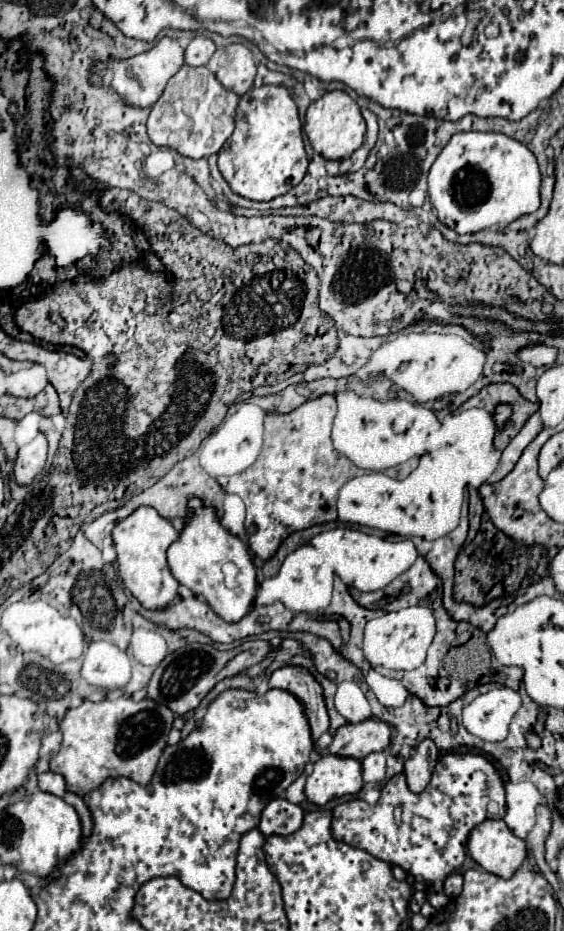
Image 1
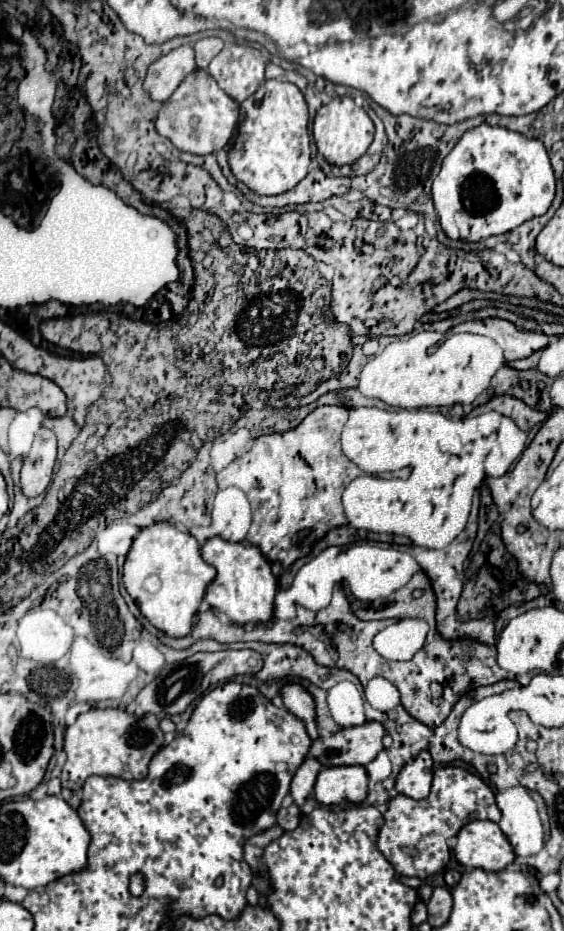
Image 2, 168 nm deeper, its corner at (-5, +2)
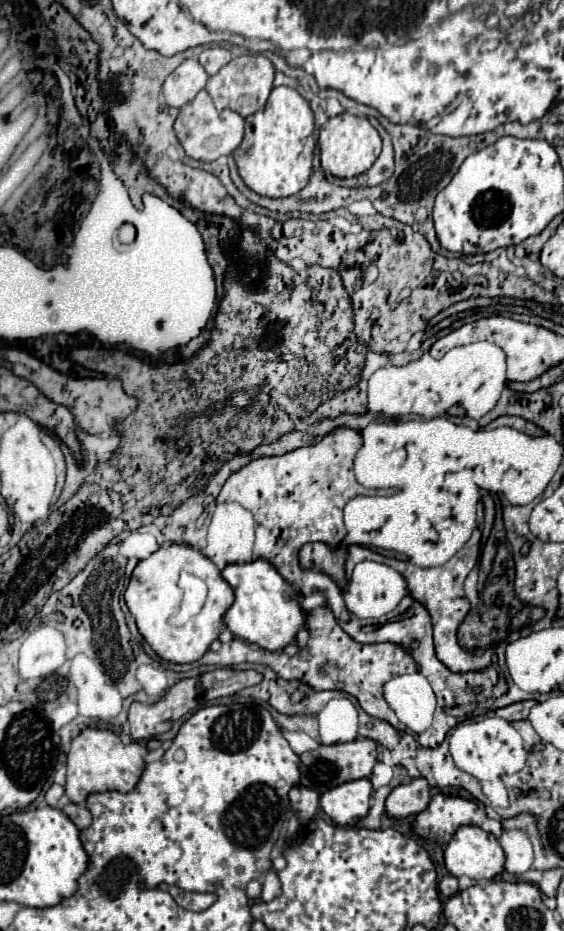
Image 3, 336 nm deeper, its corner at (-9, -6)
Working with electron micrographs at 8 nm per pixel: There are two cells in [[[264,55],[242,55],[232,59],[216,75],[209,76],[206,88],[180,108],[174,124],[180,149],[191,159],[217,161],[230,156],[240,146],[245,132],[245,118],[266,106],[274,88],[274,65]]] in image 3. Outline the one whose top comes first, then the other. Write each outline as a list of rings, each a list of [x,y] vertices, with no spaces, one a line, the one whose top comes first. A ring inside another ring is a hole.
[[[242,55],[232,59],[230,63],[222,67],[216,75],[209,76],[205,91],[212,98],[212,102],[218,111],[230,109],[238,113],[242,118],[250,117],[266,106],[270,92],[274,88],[274,65],[264,55]]]
[[[203,90],[180,108],[180,114],[174,124],[177,139],[180,141],[180,149],[184,150],[191,159],[200,161],[217,161],[219,158],[230,156],[240,146],[245,132],[245,118],[238,113],[223,109],[218,111],[210,95]]]

